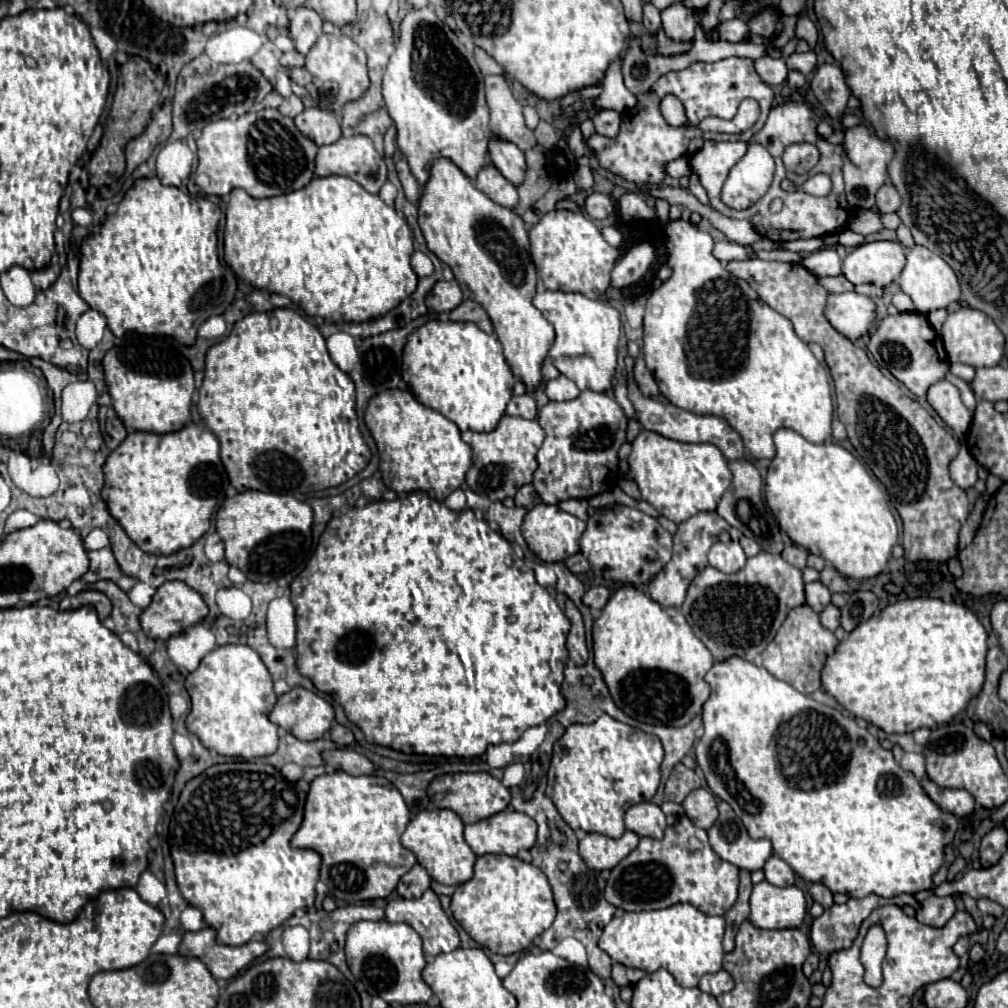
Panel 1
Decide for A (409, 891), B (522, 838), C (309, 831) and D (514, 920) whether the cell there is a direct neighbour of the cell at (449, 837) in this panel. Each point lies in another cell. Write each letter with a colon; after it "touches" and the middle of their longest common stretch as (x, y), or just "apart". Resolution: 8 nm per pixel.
A: touches (425, 870)
B: touches (467, 842)
C: touches (404, 845)
D: touches (472, 875)

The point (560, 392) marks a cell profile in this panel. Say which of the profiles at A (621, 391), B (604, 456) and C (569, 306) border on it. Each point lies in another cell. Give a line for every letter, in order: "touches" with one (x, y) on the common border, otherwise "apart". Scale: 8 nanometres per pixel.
A: apart
B: touches (566, 400)
C: touches (571, 381)

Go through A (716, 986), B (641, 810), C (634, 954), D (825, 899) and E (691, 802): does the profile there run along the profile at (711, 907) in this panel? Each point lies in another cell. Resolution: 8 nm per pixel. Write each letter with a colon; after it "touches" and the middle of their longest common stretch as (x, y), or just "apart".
A: apart
B: touches (654, 837)
C: touches (673, 905)
D: apart
E: touches (693, 823)

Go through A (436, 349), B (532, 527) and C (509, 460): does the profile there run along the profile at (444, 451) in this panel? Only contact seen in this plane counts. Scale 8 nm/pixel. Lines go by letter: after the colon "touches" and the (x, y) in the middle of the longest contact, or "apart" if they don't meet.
A: touches (433, 409)
B: apart
C: touches (472, 456)

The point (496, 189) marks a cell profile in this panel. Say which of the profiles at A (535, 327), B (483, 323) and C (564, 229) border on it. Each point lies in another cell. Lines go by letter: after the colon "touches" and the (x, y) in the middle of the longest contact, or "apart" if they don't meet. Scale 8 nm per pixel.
A: touches (489, 197)
B: apart
C: apart

